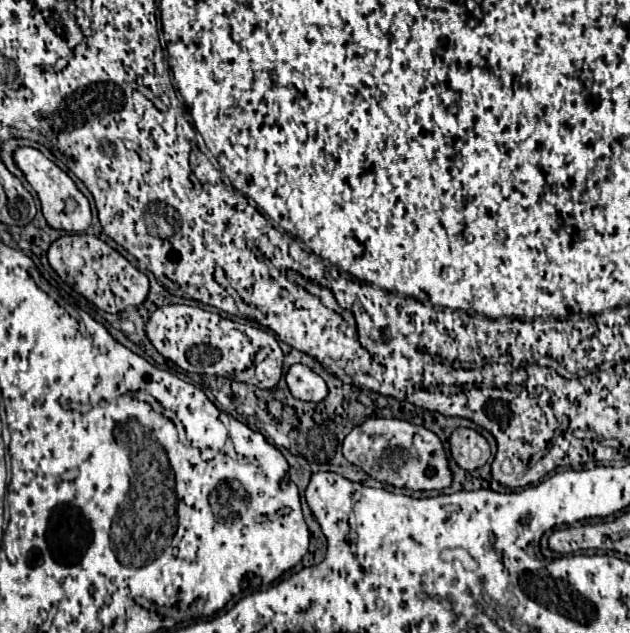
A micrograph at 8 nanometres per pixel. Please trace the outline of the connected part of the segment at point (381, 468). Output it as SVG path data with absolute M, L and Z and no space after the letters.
M366 419L346 435L342 453L350 463L366 471L370 477L394 487L410 491L442 491L452 485L448 455L438 435L422 425L414 425L402 419Z

